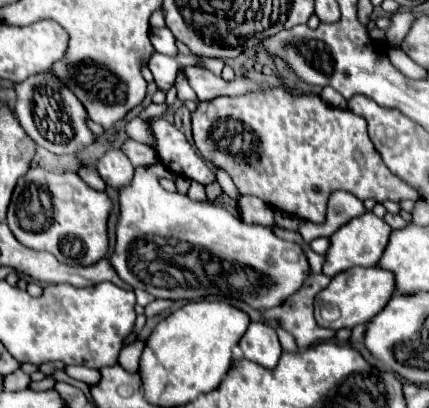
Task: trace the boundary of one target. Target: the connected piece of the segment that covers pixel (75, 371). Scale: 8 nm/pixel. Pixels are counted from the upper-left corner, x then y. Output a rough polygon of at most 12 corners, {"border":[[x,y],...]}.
{"border":[[66,366],[64,372],[80,382],[96,384],[100,372],[84,366]]}

